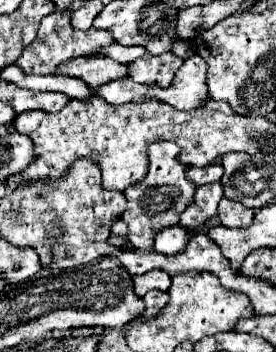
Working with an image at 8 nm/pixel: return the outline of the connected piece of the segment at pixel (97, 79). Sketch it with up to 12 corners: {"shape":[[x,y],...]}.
{"shape":[[104,55],[66,61],[58,73],[94,89],[126,77],[128,65]]}

